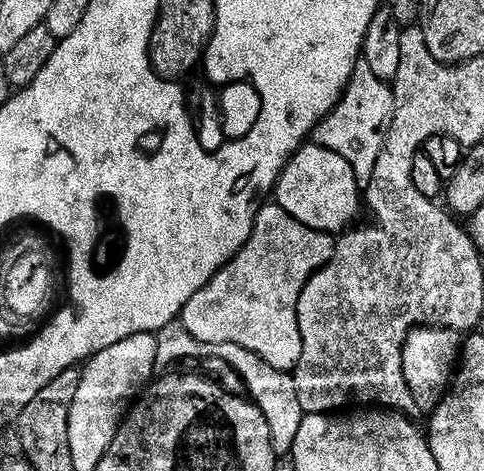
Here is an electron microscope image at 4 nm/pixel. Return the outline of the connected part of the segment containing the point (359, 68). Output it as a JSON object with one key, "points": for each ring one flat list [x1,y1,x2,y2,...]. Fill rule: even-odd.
{"points":[[360,61,355,65,353,77,348,81,343,96,339,98,339,104,315,126,314,142,333,153,341,153,341,157,345,157,345,161,353,169,355,180,366,185,373,177,377,157,381,157,385,137,393,125,394,112,394,90,381,82,367,63]]}

